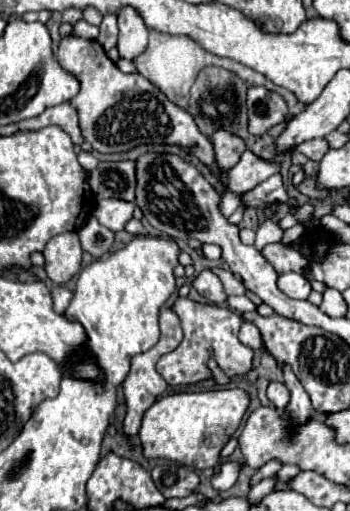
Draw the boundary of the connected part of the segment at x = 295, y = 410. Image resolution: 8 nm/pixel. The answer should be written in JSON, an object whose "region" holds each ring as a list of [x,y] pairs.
{"region":[[[283,365],[283,377],[285,377],[285,385],[291,393],[291,403],[287,405],[287,413],[291,423],[305,423],[309,417],[315,415],[315,409],[311,405],[311,399],[307,395],[307,391],[303,389],[303,385],[299,383],[299,379],[293,375],[289,365]]]}

